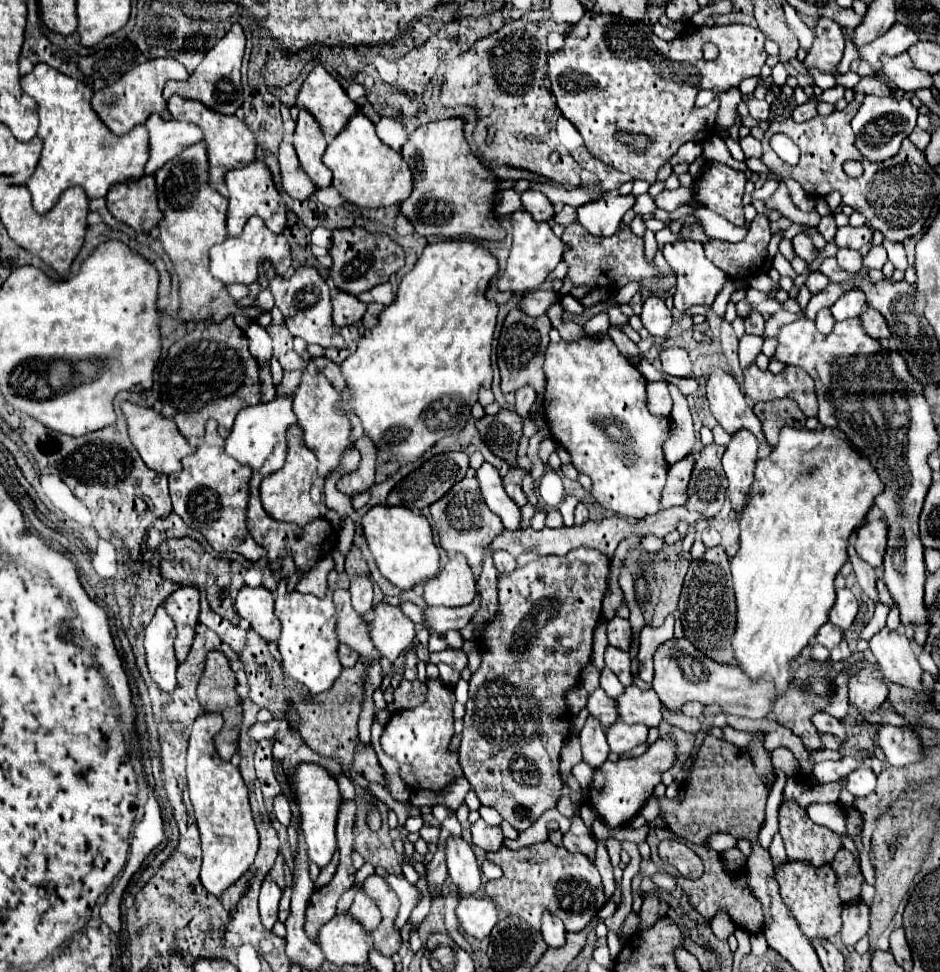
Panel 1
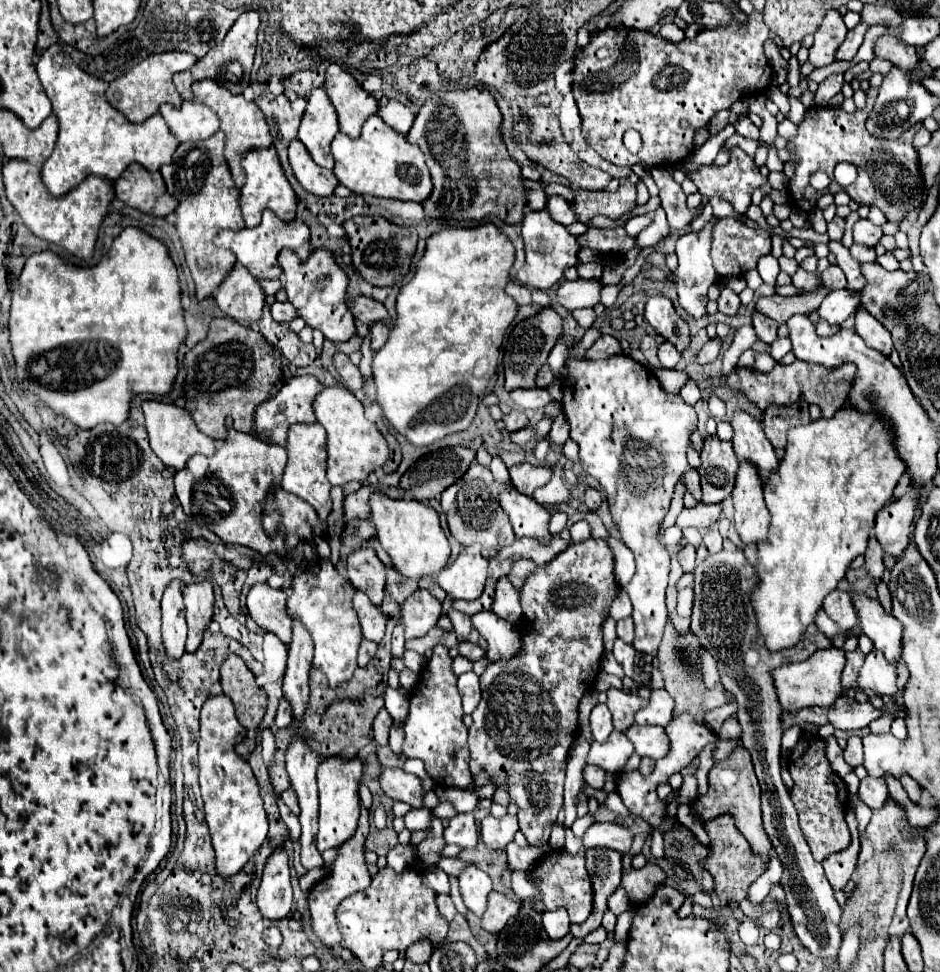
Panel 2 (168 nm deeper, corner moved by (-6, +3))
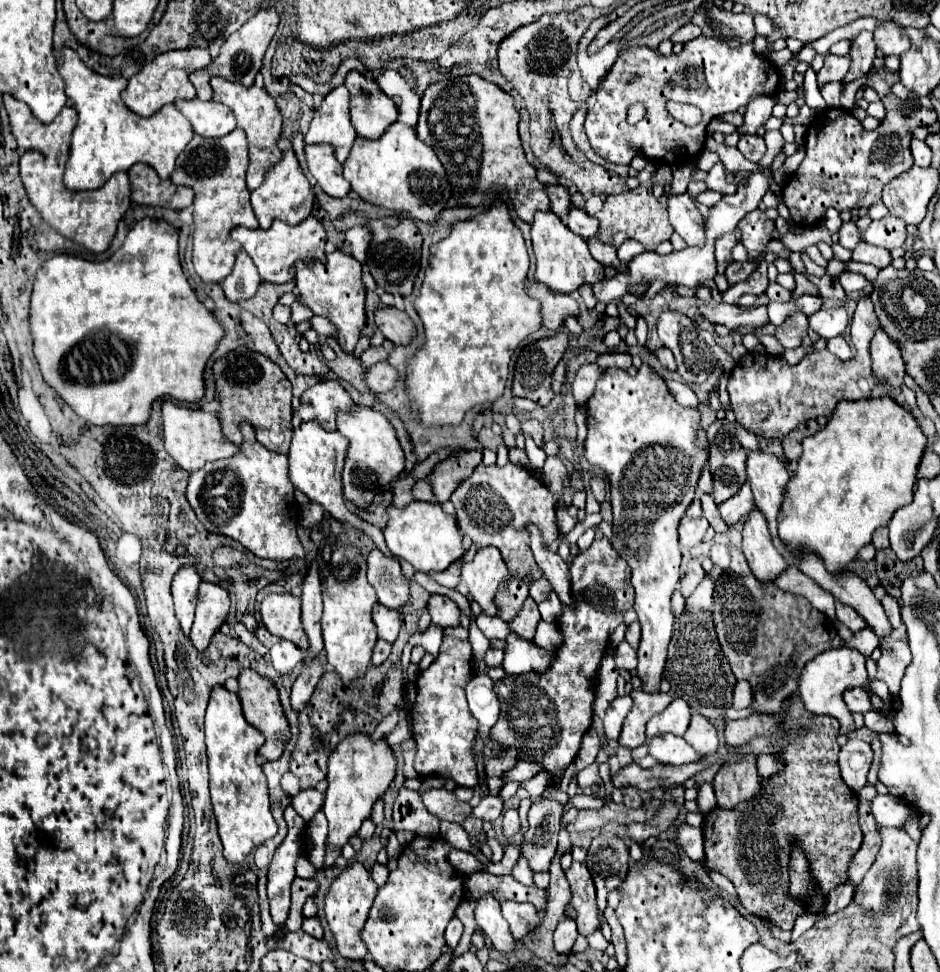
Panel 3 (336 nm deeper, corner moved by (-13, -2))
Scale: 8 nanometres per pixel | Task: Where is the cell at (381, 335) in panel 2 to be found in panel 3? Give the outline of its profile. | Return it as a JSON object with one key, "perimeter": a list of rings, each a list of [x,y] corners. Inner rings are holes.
{"perimeter":[[[370,346],[370,348],[360,356],[360,360],[362,360],[364,366],[372,366],[372,364],[382,362],[382,360],[386,360],[386,358],[388,358],[388,350],[386,350],[384,346]]]}

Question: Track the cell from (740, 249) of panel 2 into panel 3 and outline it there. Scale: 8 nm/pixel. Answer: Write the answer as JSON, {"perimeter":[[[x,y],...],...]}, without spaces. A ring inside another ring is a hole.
{"perimeter":[[[736,228],[734,234],[728,234],[728,236],[720,236],[720,240],[716,240],[716,260],[724,266],[732,264],[734,258],[732,258],[732,248],[740,242],[740,230]]]}

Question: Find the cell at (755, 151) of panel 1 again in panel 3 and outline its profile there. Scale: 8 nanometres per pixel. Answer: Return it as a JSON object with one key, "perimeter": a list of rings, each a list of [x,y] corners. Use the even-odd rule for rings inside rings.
{"perimeter":[[[758,96],[756,100],[752,100],[752,104],[746,106],[746,114],[744,114],[744,124],[738,128],[740,134],[756,134],[758,128],[772,116],[772,108],[774,108],[776,100],[770,96]]]}

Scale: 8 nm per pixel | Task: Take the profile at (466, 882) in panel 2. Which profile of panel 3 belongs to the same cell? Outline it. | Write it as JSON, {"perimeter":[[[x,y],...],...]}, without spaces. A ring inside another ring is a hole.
{"perimeter":[[[490,894],[480,896],[476,900],[474,916],[476,916],[476,924],[490,936],[492,944],[498,950],[508,952],[514,948],[514,938],[508,932],[508,922],[504,920],[504,916],[500,912],[500,902],[494,896],[490,896]]]}

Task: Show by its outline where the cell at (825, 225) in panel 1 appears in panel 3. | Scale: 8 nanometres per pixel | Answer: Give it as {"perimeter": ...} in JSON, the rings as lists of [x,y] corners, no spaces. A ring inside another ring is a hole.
{"perimeter":[[[844,222],[842,224],[842,228],[840,228],[840,232],[838,232],[838,242],[844,246],[844,248],[856,248],[856,244],[862,240],[862,236],[860,236],[860,232],[858,232],[858,228],[856,228],[856,224],[854,222]]]}

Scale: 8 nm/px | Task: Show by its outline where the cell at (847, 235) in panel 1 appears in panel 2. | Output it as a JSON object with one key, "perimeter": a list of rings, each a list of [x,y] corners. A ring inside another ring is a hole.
{"perimeter":[[[859,219],[853,227],[853,239],[855,243],[863,243],[869,247],[875,247],[879,239],[883,237],[883,229],[879,225],[873,225],[869,219]]]}

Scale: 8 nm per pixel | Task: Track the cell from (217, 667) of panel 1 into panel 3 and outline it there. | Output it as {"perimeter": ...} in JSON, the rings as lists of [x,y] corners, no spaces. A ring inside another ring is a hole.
{"perimeter":[[[242,670],[240,676],[238,676],[238,696],[240,696],[240,702],[242,702],[242,710],[244,710],[244,718],[248,724],[252,724],[256,730],[260,730],[266,738],[266,742],[262,744],[262,748],[258,750],[258,754],[266,760],[276,760],[280,758],[288,738],[290,738],[290,728],[288,728],[288,722],[286,722],[286,716],[284,716],[284,710],[280,706],[280,700],[278,700],[278,690],[276,686],[260,676],[258,672],[254,670]]]}

